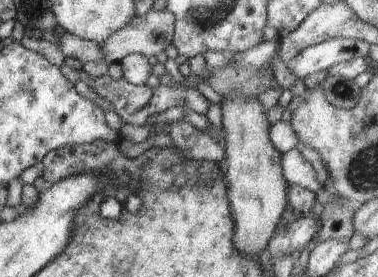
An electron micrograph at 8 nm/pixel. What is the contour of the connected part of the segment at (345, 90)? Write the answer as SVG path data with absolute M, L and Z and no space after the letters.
M327 76L322 80L322 90L327 101L342 110L352 110L360 100L361 88L354 79Z

